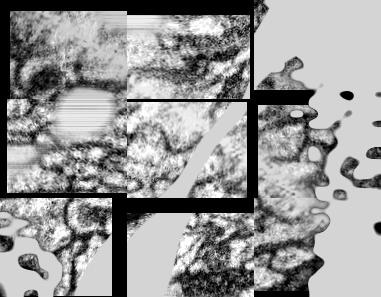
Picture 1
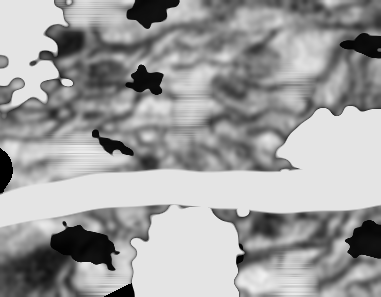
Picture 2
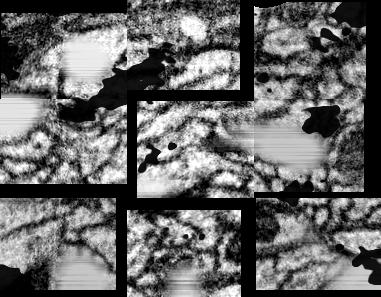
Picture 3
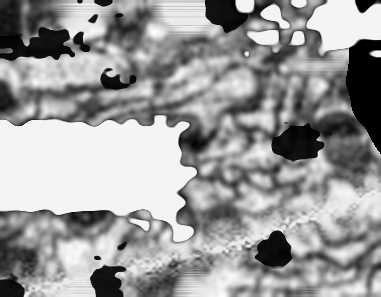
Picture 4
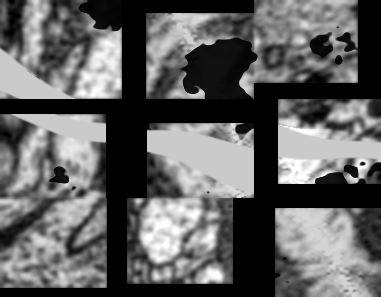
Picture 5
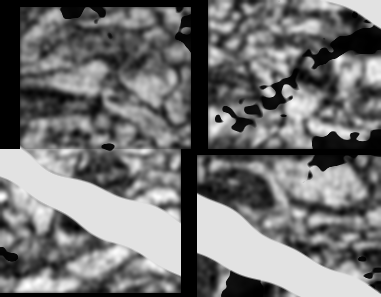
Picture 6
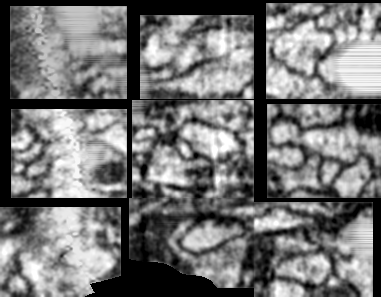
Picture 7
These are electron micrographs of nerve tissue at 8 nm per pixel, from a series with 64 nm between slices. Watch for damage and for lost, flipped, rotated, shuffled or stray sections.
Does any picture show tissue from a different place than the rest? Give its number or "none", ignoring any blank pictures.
5

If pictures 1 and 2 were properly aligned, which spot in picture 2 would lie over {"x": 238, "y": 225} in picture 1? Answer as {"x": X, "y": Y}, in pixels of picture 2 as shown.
{"x": 230, "y": 163}

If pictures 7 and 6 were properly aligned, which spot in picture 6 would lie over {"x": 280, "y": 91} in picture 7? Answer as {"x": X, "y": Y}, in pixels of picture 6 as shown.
{"x": 131, "y": 114}

